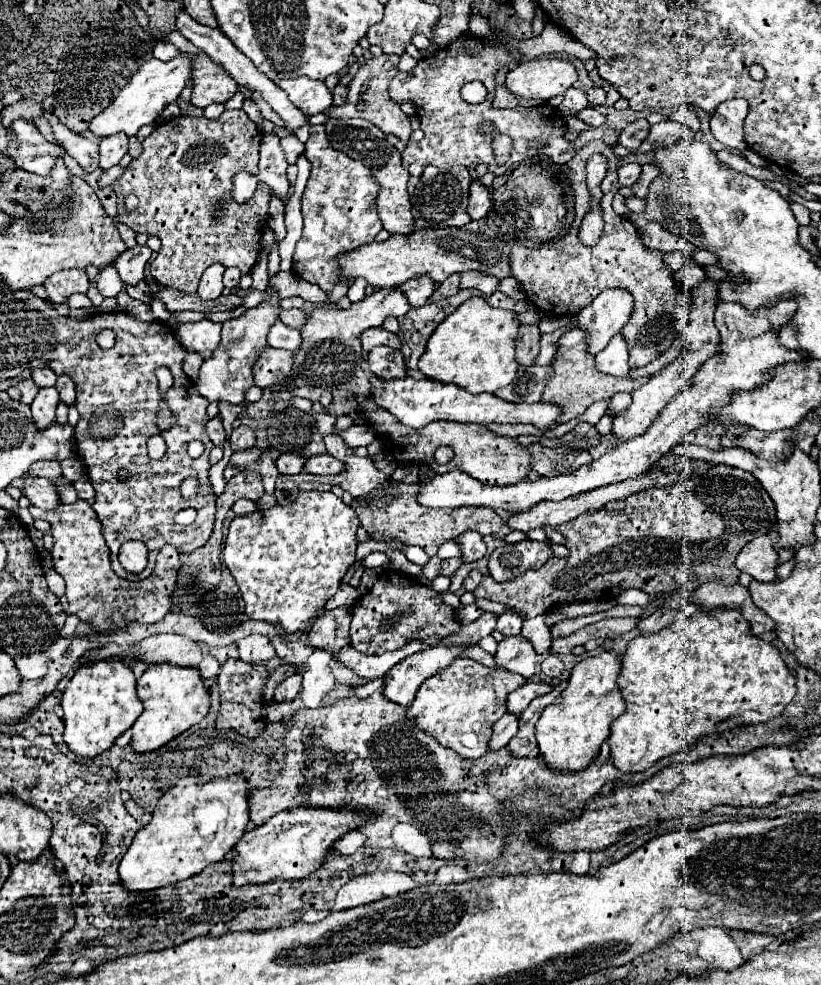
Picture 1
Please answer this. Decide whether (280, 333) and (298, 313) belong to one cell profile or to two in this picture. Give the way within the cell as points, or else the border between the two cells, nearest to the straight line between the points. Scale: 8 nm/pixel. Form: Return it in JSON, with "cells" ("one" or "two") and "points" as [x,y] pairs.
{"cells":"two","points":[[279,319],[284,324],[286,324],[286,326],[301,330]]}

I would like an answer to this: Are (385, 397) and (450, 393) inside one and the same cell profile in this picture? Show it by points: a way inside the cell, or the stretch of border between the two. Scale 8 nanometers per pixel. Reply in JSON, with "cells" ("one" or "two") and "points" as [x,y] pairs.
{"cells":"one","points":[[411,414],[426,402],[434,397]]}

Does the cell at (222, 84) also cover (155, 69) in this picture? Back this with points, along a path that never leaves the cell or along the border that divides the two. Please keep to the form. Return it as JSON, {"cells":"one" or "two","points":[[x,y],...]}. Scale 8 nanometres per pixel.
{"cells":"two","points":[[180,52],[190,53],[194,57],[192,84]]}

